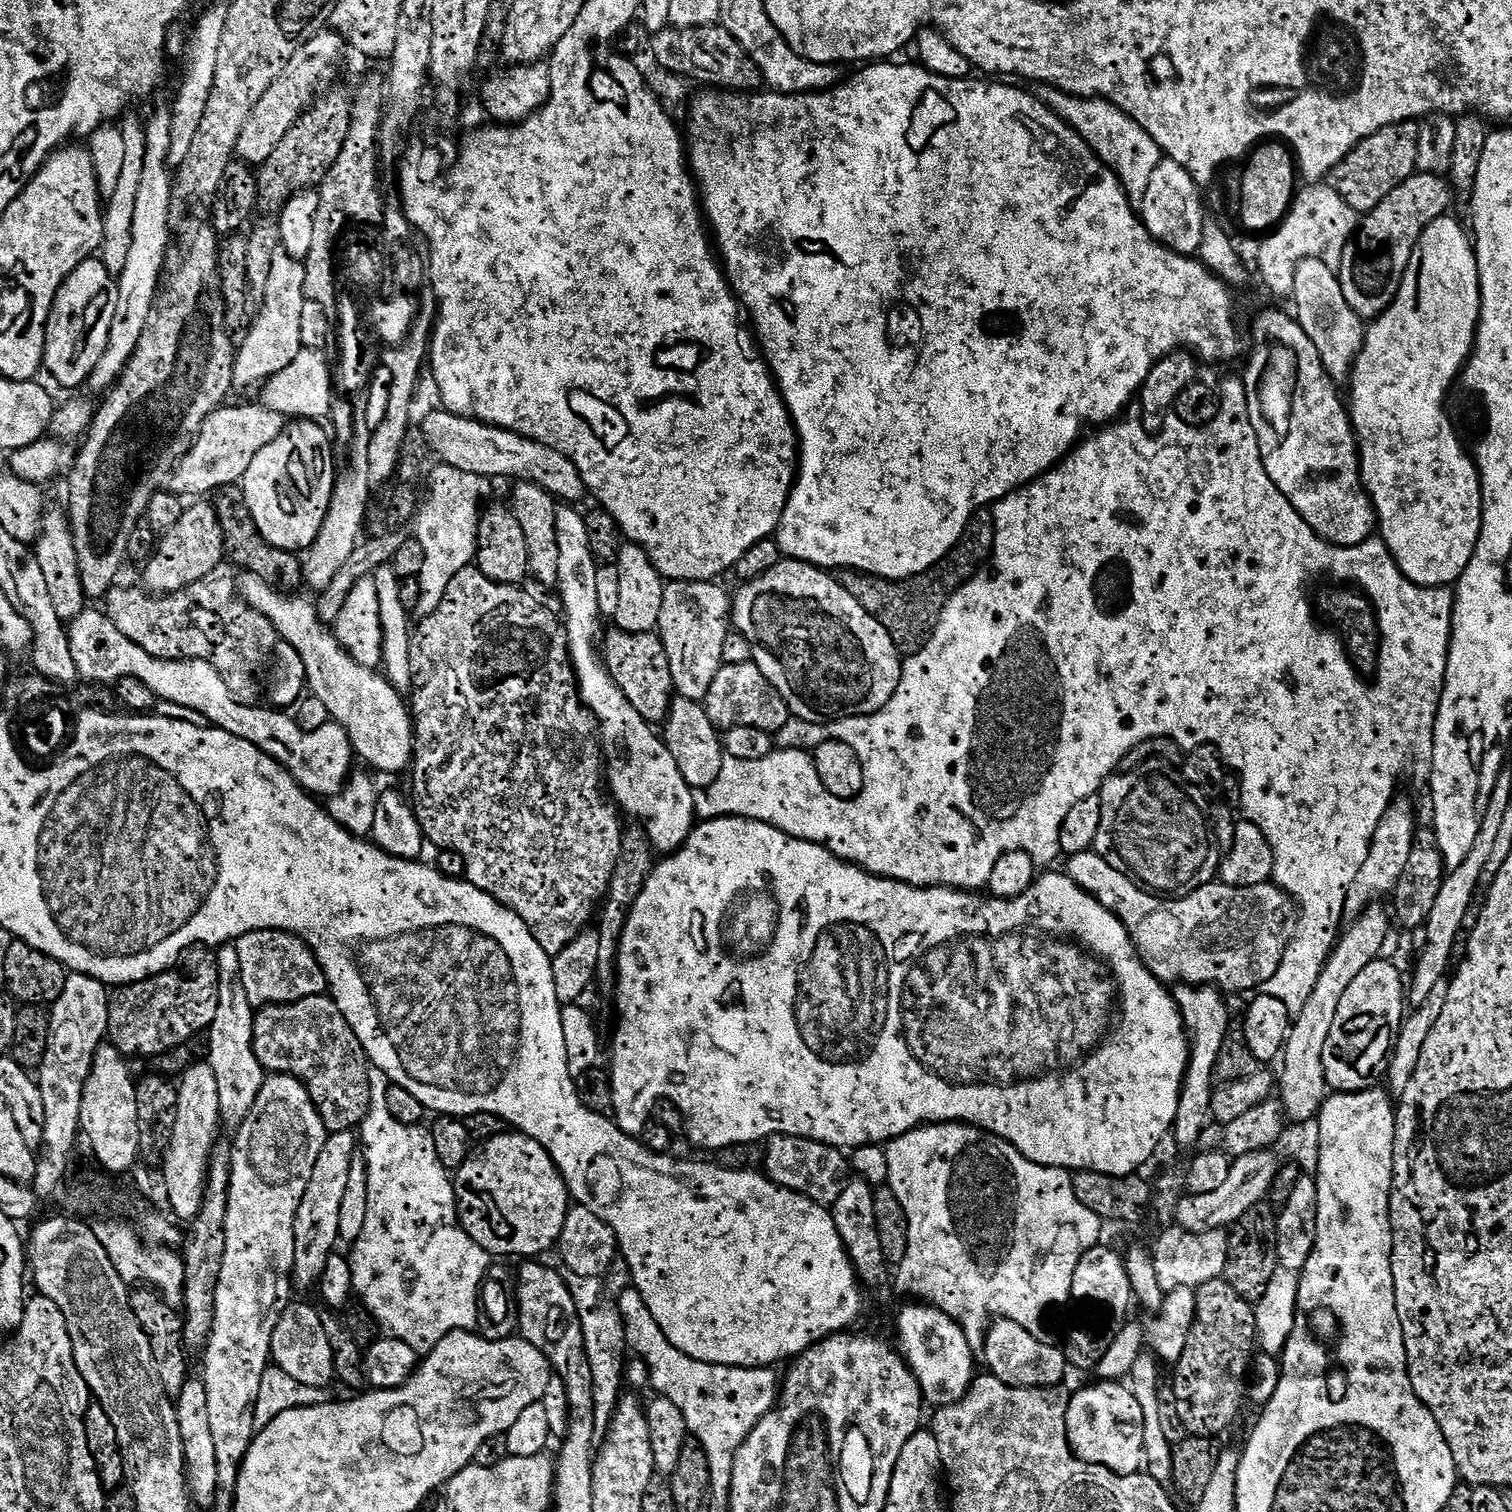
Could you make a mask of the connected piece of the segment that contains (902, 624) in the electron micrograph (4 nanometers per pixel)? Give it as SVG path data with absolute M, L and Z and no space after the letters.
M981 510L960 537L956 552L952 552L952 560L948 560L948 564L941 568L936 568L936 572L931 572L929 576L920 576L920 580L912 580L912 584L880 584L880 576L869 576L867 571L844 570L839 573L838 579L843 588L850 590L850 594L862 602L866 611L878 618L882 626L886 626L901 657L907 658L924 649L940 621L948 599L976 575L983 560L985 563L991 557L995 533L996 522L991 511Z

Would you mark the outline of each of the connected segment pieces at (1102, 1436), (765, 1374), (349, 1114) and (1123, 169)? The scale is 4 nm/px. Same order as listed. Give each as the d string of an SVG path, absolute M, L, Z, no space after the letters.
M1096 1382L1093 1388L1072 1392L1066 1410L1066 1430L1072 1453L1119 1476L1135 1476L1145 1467L1143 1414L1133 1389L1120 1382Z
M631 1286L625 1288L625 1292L618 1296L618 1303L624 1320L627 1343L630 1345L631 1351L633 1353L636 1351L636 1354L648 1365L648 1379L651 1387L656 1387L655 1391L659 1395L670 1398L670 1402L674 1402L674 1406L678 1406L678 1410L682 1410L682 1418L686 1418L689 1433L703 1446L706 1458L710 1462L713 1497L727 1497L732 1486L736 1451L743 1446L748 1435L754 1430L754 1426L758 1426L761 1418L777 1407L778 1393L782 1387L781 1381L778 1376L776 1380L775 1374L772 1373L775 1371L771 1367L731 1368L725 1364L707 1364L682 1354L682 1350L675 1348L666 1338L666 1334L662 1334L658 1322L654 1322L646 1302L636 1293L635 1288Z
M331 995L311 996L293 1004L270 1004L266 1008L259 1009L255 1015L253 1050L265 1073L283 1074L301 1080L308 1087L310 1098L329 1133L359 1129L372 1105L372 1091L368 1077L370 1061L364 1052L362 1042L358 1042L358 1034L354 1034L350 1022L346 1022L342 1010L338 1010Z
M1047 86L1041 87L1039 91L1039 99L1051 108L1053 114L1061 116L1092 147L1096 157L1116 173L1129 198L1139 198L1146 194L1146 186L1150 186L1150 178L1154 170L1158 170L1162 153L1158 142L1154 142L1154 138L1150 138L1150 134L1146 134L1138 122L1134 122L1108 100L1068 96Z

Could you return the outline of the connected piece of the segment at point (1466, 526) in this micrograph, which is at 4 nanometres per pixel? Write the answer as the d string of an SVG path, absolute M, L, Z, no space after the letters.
M1445 214L1438 217L1430 226L1424 228L1424 233L1414 246L1414 254L1410 254L1410 266L1406 266L1406 274L1400 283L1400 289L1392 300L1392 304L1381 316L1376 317L1367 325L1364 333L1364 349L1358 354L1356 365L1352 367L1350 385L1352 384L1352 401L1347 401L1346 407L1352 418L1352 428L1356 431L1356 439L1360 445L1360 480L1364 489L1372 499L1372 508L1376 511L1379 539L1384 541L1394 562L1402 570L1402 574L1410 582L1423 588L1442 588L1452 586L1460 579L1466 570L1470 558L1476 549L1482 526L1482 494L1480 493L1480 474L1476 471L1476 462L1471 455L1464 453L1448 416L1444 413L1444 395L1452 383L1457 383L1462 369L1468 363L1469 356L1476 342L1476 326L1480 322L1480 271L1476 261L1476 249L1469 233L1452 217Z

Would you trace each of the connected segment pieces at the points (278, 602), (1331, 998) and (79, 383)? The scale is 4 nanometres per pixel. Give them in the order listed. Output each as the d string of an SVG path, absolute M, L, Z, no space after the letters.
M245 572L239 577L238 587L244 601L254 610L261 612L272 623L277 637L283 643L294 646L294 650L298 650L298 654L302 654L302 662L306 666L306 678L308 679L307 691L316 696L318 702L322 702L322 706L326 706L329 717L335 723L342 725L347 730L355 755L359 759L361 756L369 764L369 766L367 765L369 769L377 768L380 772L407 773L414 760L416 730L405 697L379 671L354 662L351 654L338 643L329 625L320 620L319 614L316 612L316 605L311 599L309 601L299 600L301 598L299 595L277 592L276 589L266 586L266 582L262 582L262 578L254 578L254 574L249 572Z
M1375 902L1365 909L1364 913L1350 924L1347 931L1337 939L1336 946L1324 963L1322 974L1310 990L1310 999L1306 1006L1291 1021L1287 1040L1284 1041L1282 1061L1284 1065L1278 1072L1278 1100L1282 1105L1285 1117L1292 1120L1317 1119L1318 1113L1329 1091L1326 1074L1322 1066L1322 1050L1326 1046L1326 1037L1330 1035L1330 1025L1334 1023L1334 1014L1338 1014L1338 1002L1342 994L1350 987L1350 982L1370 966L1380 955L1383 943L1390 931L1390 912L1383 903Z
M98 258L83 260L56 291L56 297L48 319L48 333L44 343L44 368L64 388L84 388L88 383L98 360L106 350L110 328L113 325L115 310L118 307L119 286L117 277L106 270L106 266Z

